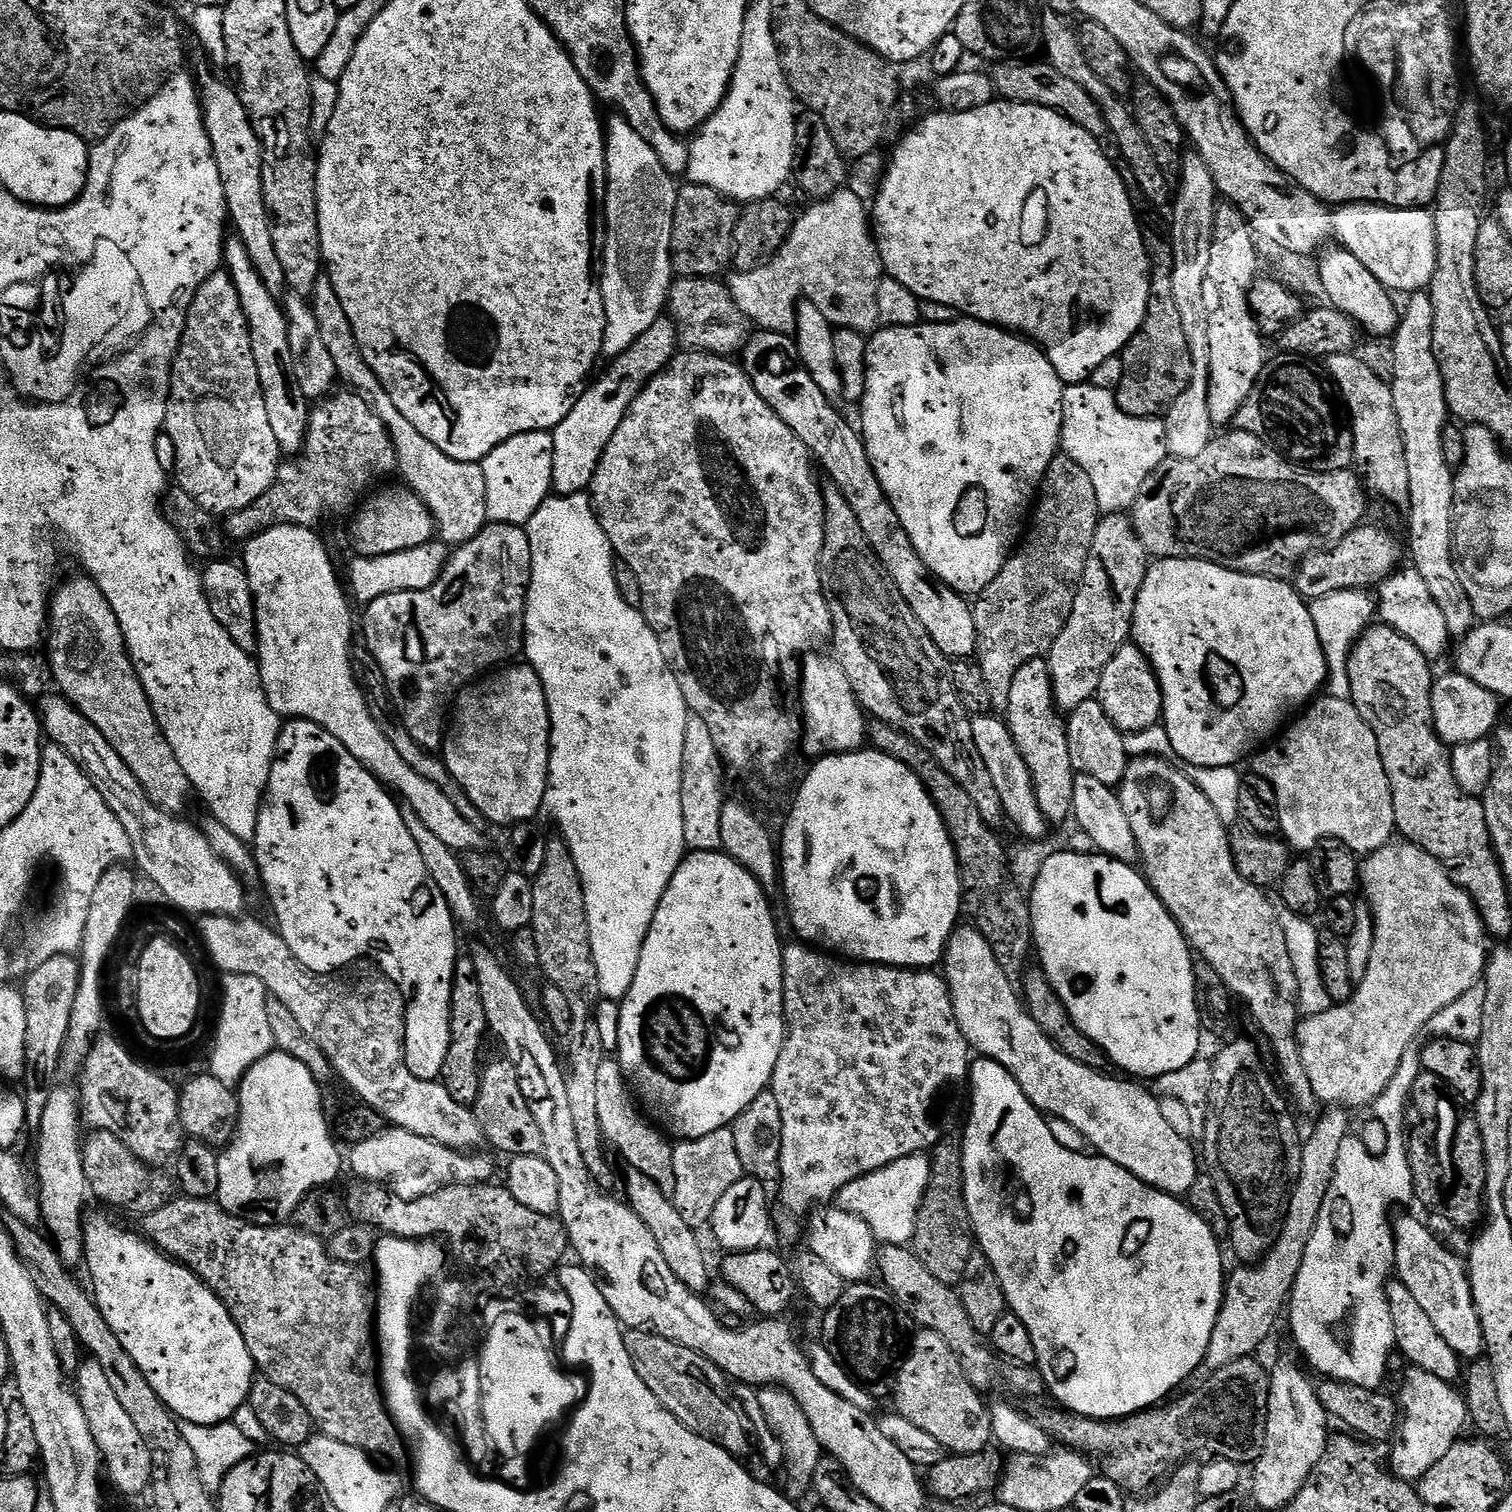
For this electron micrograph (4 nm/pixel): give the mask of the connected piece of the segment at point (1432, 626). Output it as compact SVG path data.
M1411 566L1401 567L1388 579L1383 580L1378 586L1378 592L1379 619L1398 630L1402 638L1410 638L1410 642L1414 642L1414 646L1422 650L1422 654L1429 662L1436 662L1436 659L1447 650L1450 637L1446 618L1442 615L1438 602L1434 602L1434 597L1430 595L1430 589L1426 586L1422 574L1418 574Z

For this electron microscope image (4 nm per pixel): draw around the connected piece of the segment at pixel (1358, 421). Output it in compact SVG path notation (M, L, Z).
M1355 353L1346 355L1332 355L1327 357L1326 372L1331 376L1333 383L1345 406L1352 426L1352 436L1355 438L1353 459L1355 467L1361 472L1363 479L1392 505L1407 509L1410 500L1410 476L1406 463L1406 450L1403 434L1398 420L1397 412L1393 406L1391 385L1378 376L1377 372Z

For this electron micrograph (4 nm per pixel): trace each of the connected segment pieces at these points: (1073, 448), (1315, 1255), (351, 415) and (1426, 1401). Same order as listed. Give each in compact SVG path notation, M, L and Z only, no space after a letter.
M1090 382L1067 385L1062 406L1062 452L1090 474L1101 513L1127 513L1138 498L1138 490L1142 490L1142 482L1169 457L1163 419L1147 420L1122 414L1116 393L1098 390Z
M1345 1150L1338 1154L1334 1178L1330 1182L1330 1190L1326 1190L1326 1202L1322 1202L1322 1214L1318 1214L1318 1222L1314 1226L1314 1234L1310 1238L1310 1246L1306 1246L1306 1258L1302 1258L1302 1270L1298 1270L1298 1278L1294 1282L1290 1303L1286 1308L1286 1320L1292 1323L1292 1336L1296 1339L1297 1346L1300 1347L1301 1354L1299 1353L1299 1355L1305 1361L1308 1359L1321 1372L1319 1374L1321 1377L1330 1380L1341 1380L1347 1384L1362 1386L1363 1388L1379 1389L1383 1385L1380 1383L1383 1382L1384 1371L1388 1368L1388 1355L1394 1352L1396 1348L1394 1322L1390 1322L1390 1306L1386 1302L1386 1294L1384 1293L1384 1286L1388 1283L1390 1273L1393 1271L1396 1262L1396 1243L1392 1237L1393 1221L1390 1216L1388 1220L1388 1211L1395 1204L1404 1204L1408 1199L1411 1201L1414 1196L1414 1189L1407 1151L1392 1151L1385 1150L1379 1154L1373 1154L1363 1150L1357 1150L1357 1152Z
M333 391L309 411L304 447L295 458L281 463L270 490L250 506L227 513L222 528L229 541L247 542L283 524L315 529L324 512L351 513L373 487L372 476L380 480L397 471L394 442L374 410L355 392L340 391Z
M1409 1367L1407 1371L1404 1389L1398 1395L1402 1415L1391 1441L1390 1468L1402 1480L1419 1482L1439 1460L1446 1458L1446 1450L1450 1450L1461 1439L1463 1432L1460 1431L1464 1424L1466 1428L1469 1423L1468 1407L1461 1389L1449 1381L1436 1378L1421 1368Z

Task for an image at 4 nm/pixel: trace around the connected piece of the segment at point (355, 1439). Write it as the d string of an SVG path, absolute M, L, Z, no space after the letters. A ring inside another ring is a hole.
M183 1194L177 1195L166 1206L162 1206L162 1210L154 1210L154 1214L147 1216L143 1224L143 1235L155 1248L187 1266L206 1287L214 1290L214 1294L226 1306L230 1318L234 1318L238 1330L242 1330L242 1338L246 1338L246 1350L250 1350L250 1358L256 1363L259 1375L270 1378L270 1382L278 1382L282 1390L290 1390L290 1394L294 1394L294 1398L298 1398L298 1402L302 1402L302 1406L310 1410L313 1425L321 1433L337 1439L338 1442L346 1443L347 1446L357 1447L372 1458L385 1456L388 1460L400 1460L404 1456L405 1459L404 1437L400 1435L396 1423L392 1421L385 1397L380 1397L382 1389L378 1383L378 1356L374 1351L374 1292L373 1289L372 1292L368 1289L368 1276L363 1272L365 1270L363 1267L338 1262L328 1253L327 1243L321 1237L304 1232L291 1223L277 1224L274 1228L251 1224L240 1216L230 1214L215 1199L203 1200Z

